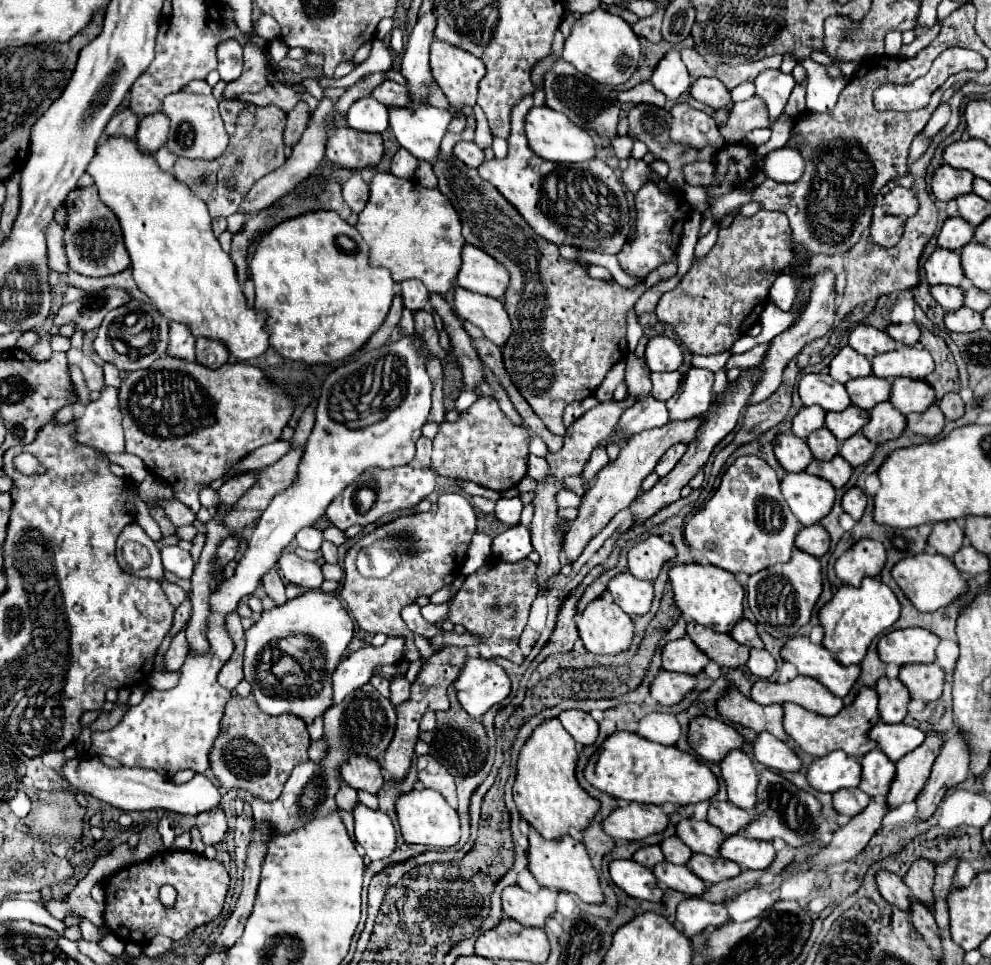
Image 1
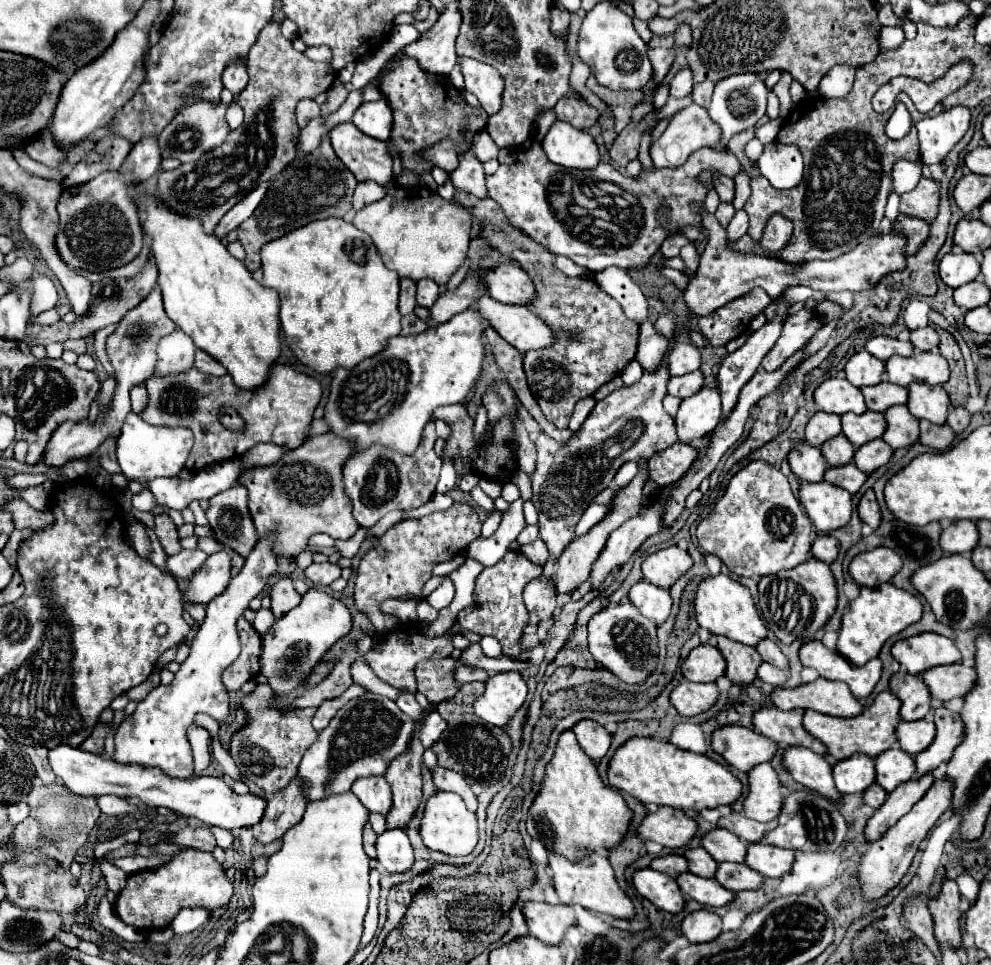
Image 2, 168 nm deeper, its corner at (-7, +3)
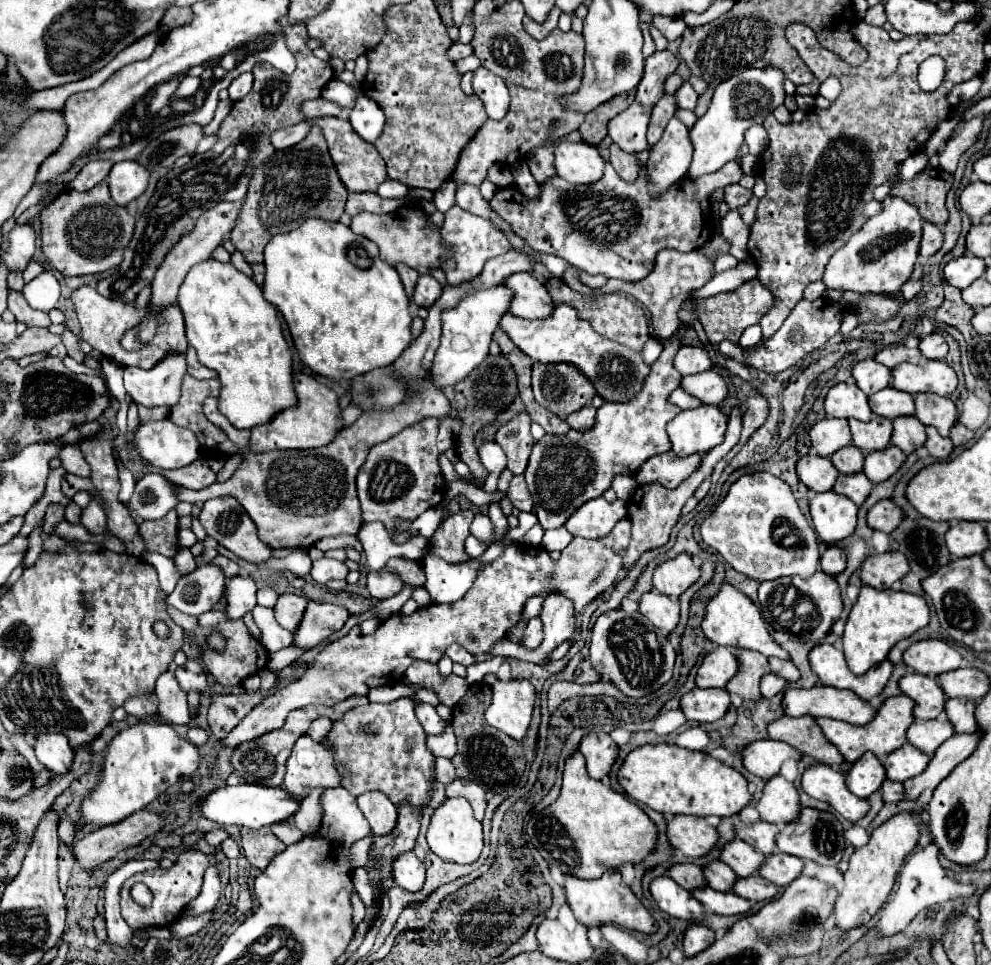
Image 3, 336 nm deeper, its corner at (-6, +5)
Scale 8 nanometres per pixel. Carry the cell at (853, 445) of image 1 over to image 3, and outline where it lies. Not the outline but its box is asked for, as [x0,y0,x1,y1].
[863,445,905,483]

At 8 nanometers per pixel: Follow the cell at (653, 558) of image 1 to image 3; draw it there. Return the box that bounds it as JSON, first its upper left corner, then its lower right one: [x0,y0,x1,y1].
[653,553,699,597]

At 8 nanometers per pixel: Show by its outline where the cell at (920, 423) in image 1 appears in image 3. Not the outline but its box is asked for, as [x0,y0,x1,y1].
[925,427,953,459]

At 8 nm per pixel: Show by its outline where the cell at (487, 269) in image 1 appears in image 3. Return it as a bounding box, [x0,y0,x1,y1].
[503,273,553,319]

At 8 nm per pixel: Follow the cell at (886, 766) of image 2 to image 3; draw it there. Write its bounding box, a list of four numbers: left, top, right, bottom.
[881,743,929,781]

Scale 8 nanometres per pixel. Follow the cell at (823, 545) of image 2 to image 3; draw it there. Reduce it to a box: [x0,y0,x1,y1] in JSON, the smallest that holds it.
[821,545,847,575]

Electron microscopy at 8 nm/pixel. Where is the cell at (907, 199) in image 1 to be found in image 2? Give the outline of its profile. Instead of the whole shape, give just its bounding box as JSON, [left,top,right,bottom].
[900,177,940,223]

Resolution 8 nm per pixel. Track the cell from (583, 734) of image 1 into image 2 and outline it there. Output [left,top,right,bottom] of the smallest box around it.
[574,721,610,761]

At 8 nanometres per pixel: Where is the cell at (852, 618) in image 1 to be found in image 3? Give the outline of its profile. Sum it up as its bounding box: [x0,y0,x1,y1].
[843,585,929,675]

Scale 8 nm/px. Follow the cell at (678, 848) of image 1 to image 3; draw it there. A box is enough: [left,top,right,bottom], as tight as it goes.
[703,861,737,891]

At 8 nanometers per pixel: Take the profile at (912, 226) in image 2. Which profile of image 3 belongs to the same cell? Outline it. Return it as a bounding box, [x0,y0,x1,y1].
[919,223,943,259]

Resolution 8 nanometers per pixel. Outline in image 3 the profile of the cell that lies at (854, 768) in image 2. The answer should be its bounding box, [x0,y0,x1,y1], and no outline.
[845,751,885,799]

